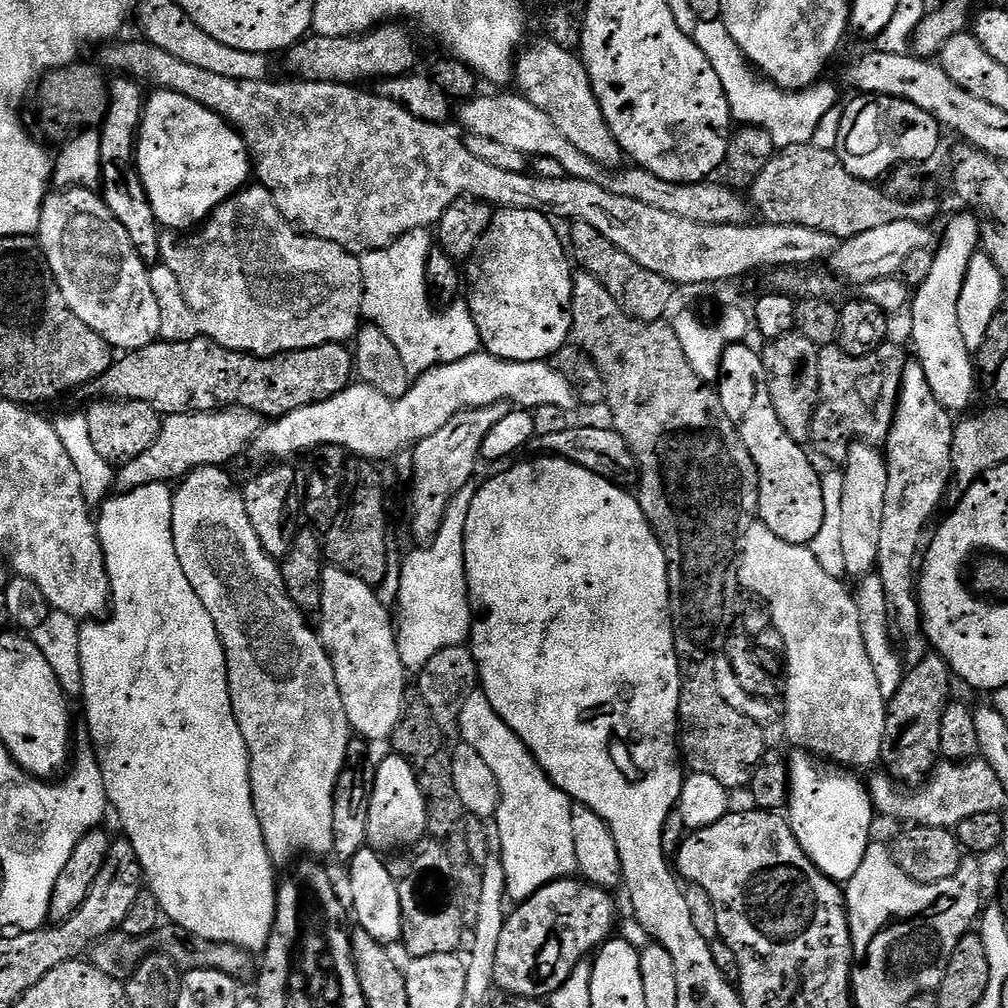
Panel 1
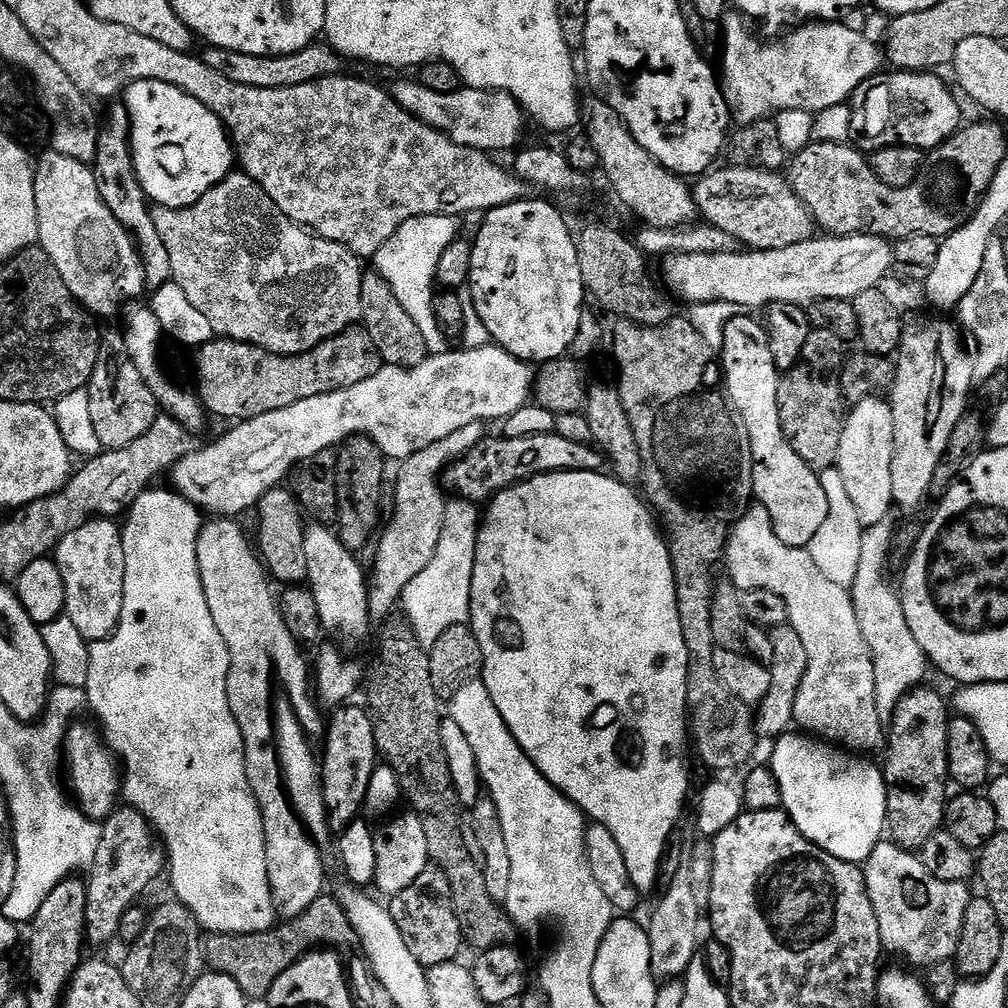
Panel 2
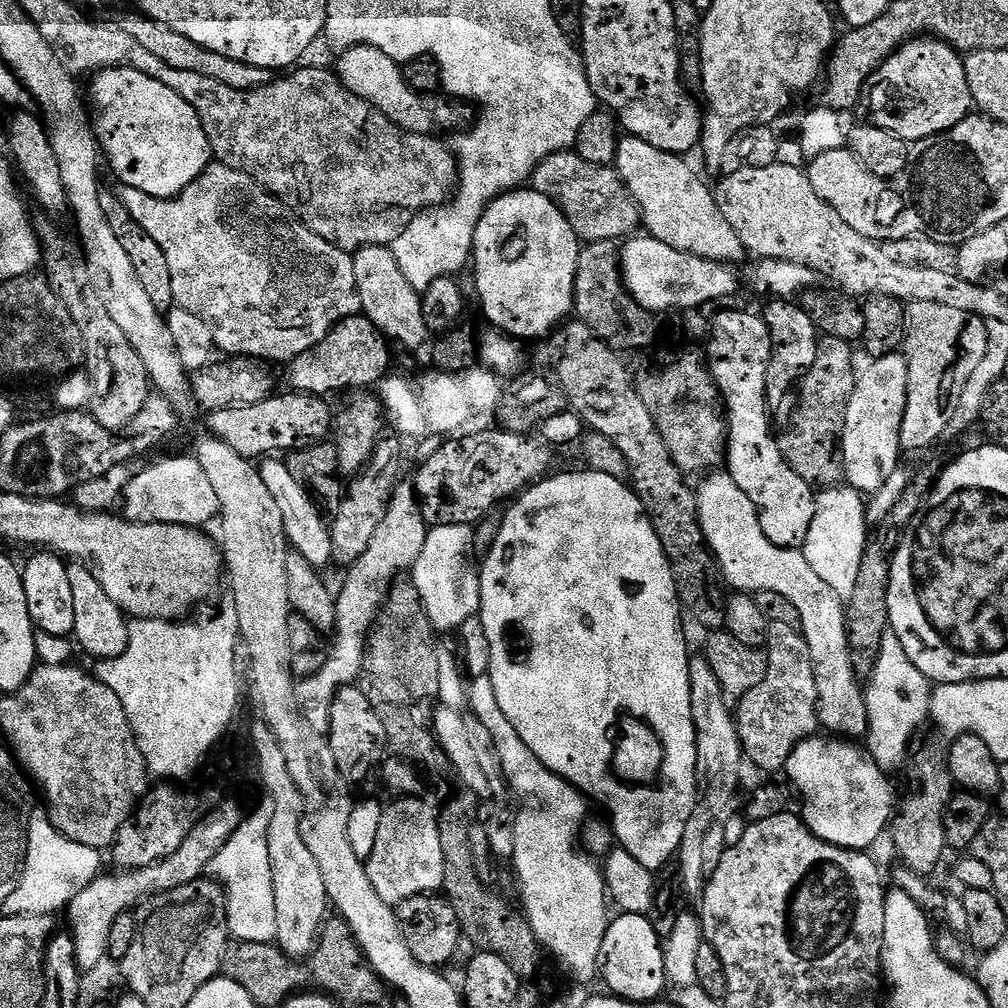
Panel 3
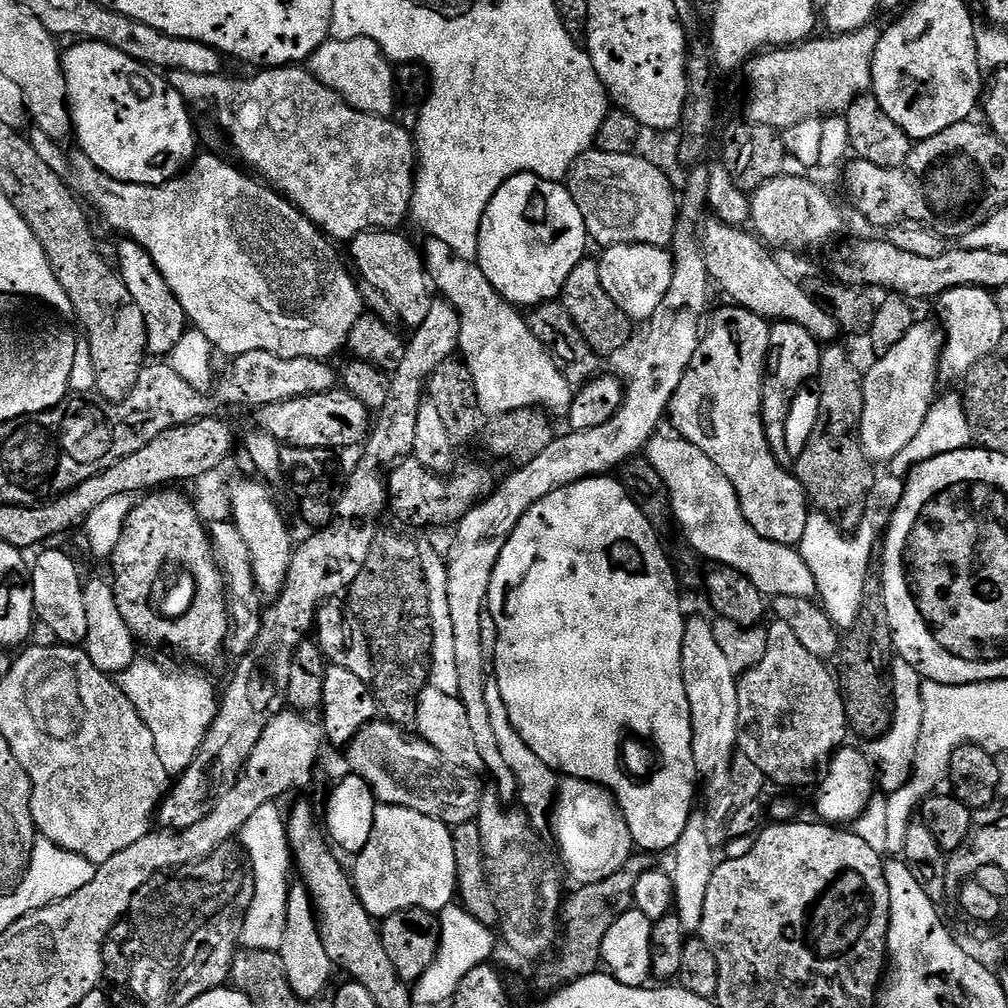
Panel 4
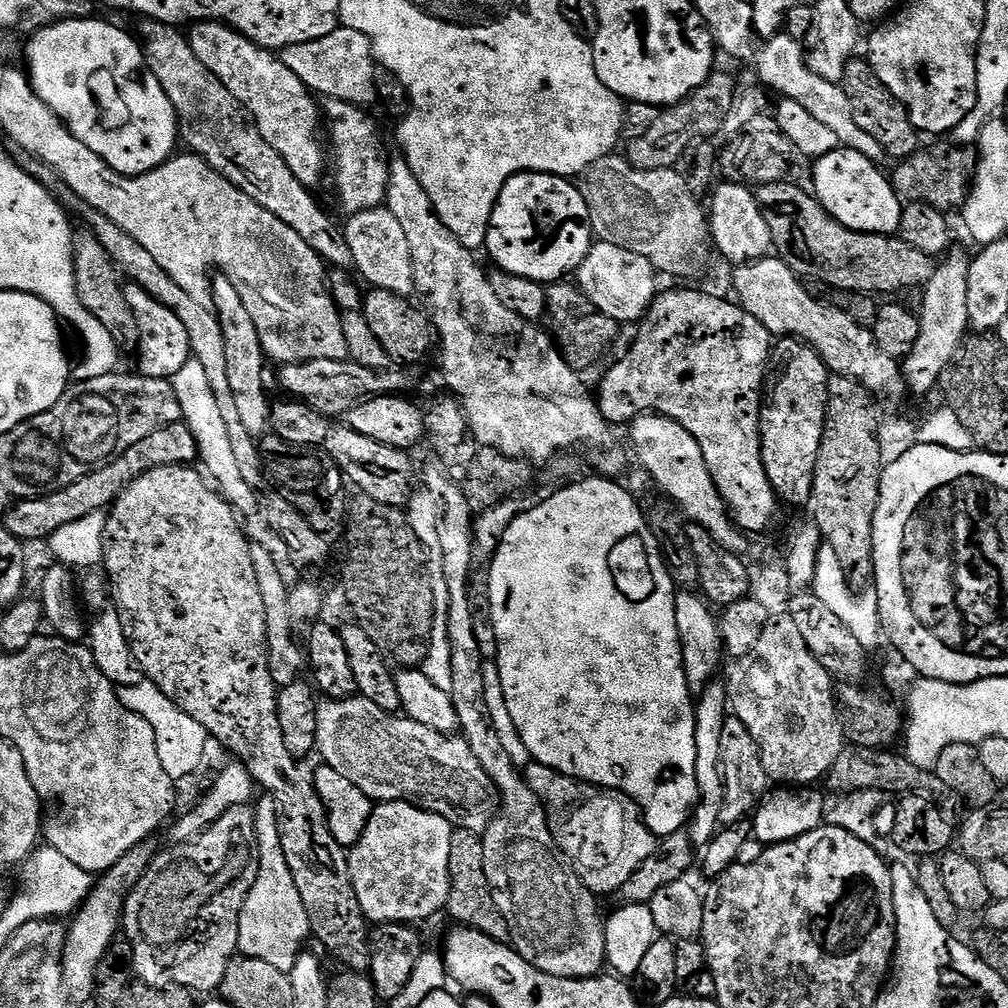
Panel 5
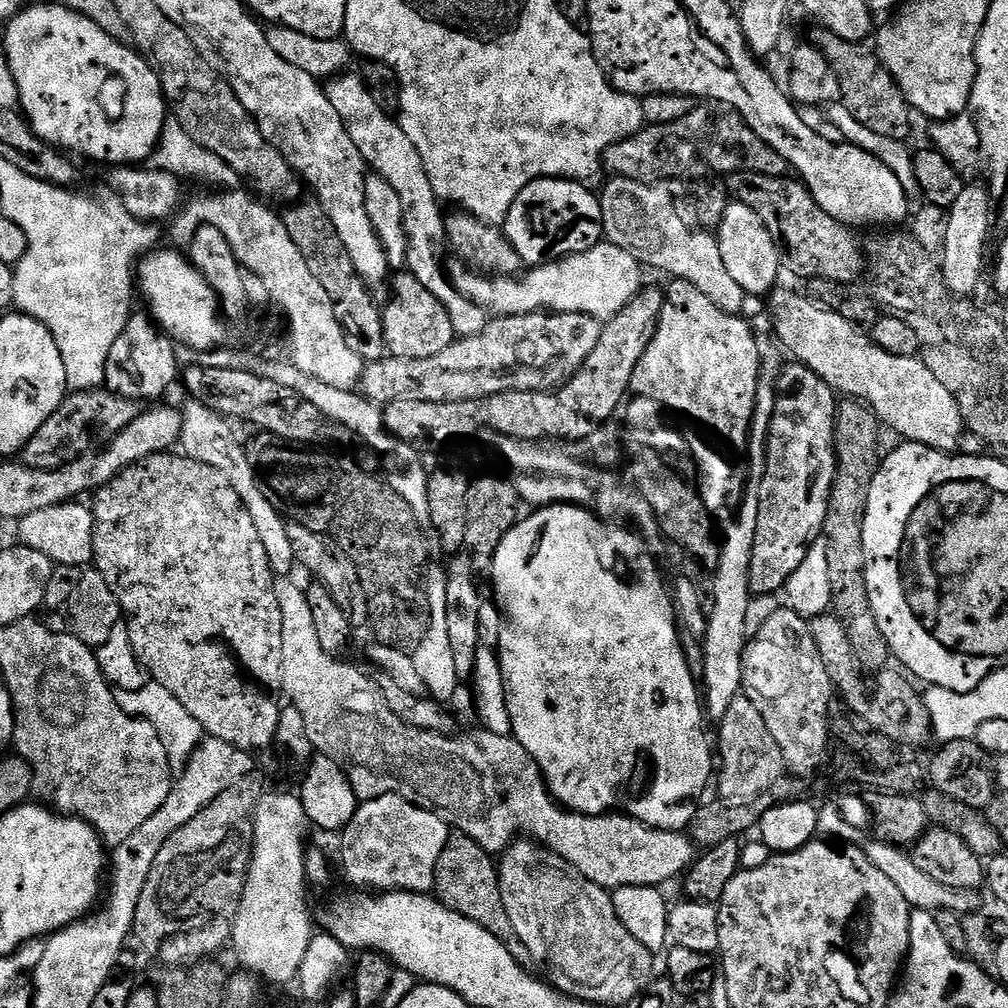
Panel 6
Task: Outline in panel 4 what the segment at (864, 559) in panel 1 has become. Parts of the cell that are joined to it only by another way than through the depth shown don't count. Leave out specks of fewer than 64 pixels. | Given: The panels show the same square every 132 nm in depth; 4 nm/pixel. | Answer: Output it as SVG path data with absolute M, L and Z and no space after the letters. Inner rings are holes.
M918 322L906 338L883 353L872 369L864 372L864 405L860 415L858 435L868 459L873 462L892 461L918 433L927 412L937 399L936 384L940 375L940 351L944 348L944 333L932 324Z

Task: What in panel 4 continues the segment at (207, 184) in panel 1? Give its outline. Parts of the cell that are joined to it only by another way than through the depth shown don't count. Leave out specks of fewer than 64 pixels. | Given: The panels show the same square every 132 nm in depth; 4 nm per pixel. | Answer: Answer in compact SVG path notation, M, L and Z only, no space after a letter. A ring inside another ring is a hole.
M81 39L73 48L64 48L62 52L62 63L64 65L64 78L66 90L68 91L68 108L72 111L72 131L74 140L80 143L79 151L88 159L94 167L110 174L110 178L121 180L127 184L164 184L173 180L184 171L186 165L197 155L196 132L192 129L192 116L188 113L189 105L186 103L180 91L172 88L167 79L159 71L153 70L148 65L122 54L122 50L114 50L114 46L106 46L97 40Z

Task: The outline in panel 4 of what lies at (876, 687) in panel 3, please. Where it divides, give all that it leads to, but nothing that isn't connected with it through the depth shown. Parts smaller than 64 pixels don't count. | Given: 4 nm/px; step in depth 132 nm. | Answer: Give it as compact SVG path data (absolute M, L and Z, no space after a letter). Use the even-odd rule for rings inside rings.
M897 657L893 661L892 697L895 706L892 711L891 726L886 735L869 741L862 750L877 768L878 786L883 793L897 792L909 780L912 773L914 754L917 753L918 736L922 728L921 686L923 683L923 677L905 659Z

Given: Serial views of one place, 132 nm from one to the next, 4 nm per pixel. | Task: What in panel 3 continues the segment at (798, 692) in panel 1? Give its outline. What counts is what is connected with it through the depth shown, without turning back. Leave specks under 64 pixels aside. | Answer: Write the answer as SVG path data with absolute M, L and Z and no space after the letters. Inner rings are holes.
M727 470L705 475L695 489L700 525L708 549L720 563L720 573L733 589L755 594L782 594L798 610L802 635L814 662L816 685L820 695L820 723L829 733L840 738L864 738L868 735L865 689L852 665L852 651L848 648L848 631L844 621L845 605L814 572L803 551L779 548L762 534L760 519L754 502L746 498L738 482ZM705 479L705 480L704 480ZM860 683L860 684L859 684ZM832 731L832 732L831 732ZM859 736L859 737L856 737Z

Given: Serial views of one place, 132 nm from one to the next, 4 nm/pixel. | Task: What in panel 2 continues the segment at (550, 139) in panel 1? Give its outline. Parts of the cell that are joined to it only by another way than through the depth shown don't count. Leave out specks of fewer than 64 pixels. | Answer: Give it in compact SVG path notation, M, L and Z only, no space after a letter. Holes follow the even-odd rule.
M408 78L398 81L393 88L390 88L390 95L414 119L421 120L434 131L441 132L446 138L458 142L458 146L497 154L496 152L504 152L507 148L515 149L524 136L524 124L526 125L524 110L508 92L491 92L462 86L457 92L434 94L434 90L426 90L426 86ZM723 167L699 177L695 181L696 186L694 184L691 189L697 213L708 224L730 234L737 245L758 252L782 250L786 246L813 239L813 218L787 179L776 173L779 171L758 167Z

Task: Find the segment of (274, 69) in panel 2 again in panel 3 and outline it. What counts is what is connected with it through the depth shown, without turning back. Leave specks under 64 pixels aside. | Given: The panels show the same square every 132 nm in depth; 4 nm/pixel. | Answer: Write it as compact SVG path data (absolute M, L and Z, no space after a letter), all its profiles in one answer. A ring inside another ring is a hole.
M135 14L122 20L122 26L130 38L134 38L143 48L154 54L162 62L174 66L174 70L186 70L189 74L202 74L202 78L214 78L214 82L222 82L222 86L234 86L234 90L258 90L271 84L274 79L273 69L262 66L250 66L250 62L238 62L238 58L226 58L226 54L214 54L214 50L206 50L206 46L198 46L198 42L190 42L178 30L170 30L163 22L143 14Z

